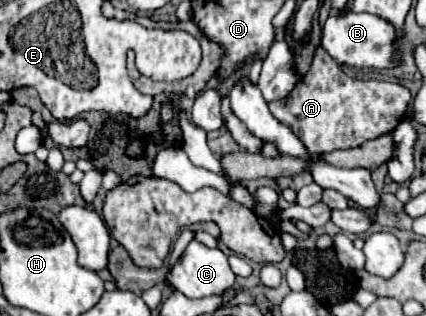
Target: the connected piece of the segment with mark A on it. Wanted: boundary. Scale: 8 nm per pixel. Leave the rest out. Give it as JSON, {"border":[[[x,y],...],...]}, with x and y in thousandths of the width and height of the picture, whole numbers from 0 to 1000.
{"border":[[[751,149],[728,225],[657,320],[629,326],[634,358],[714,453],[723,484],[770,484],[784,472],[840,465],[854,446],[915,421],[948,370],[962,294],[939,263],[845,256],[817,244],[789,193]]]}

